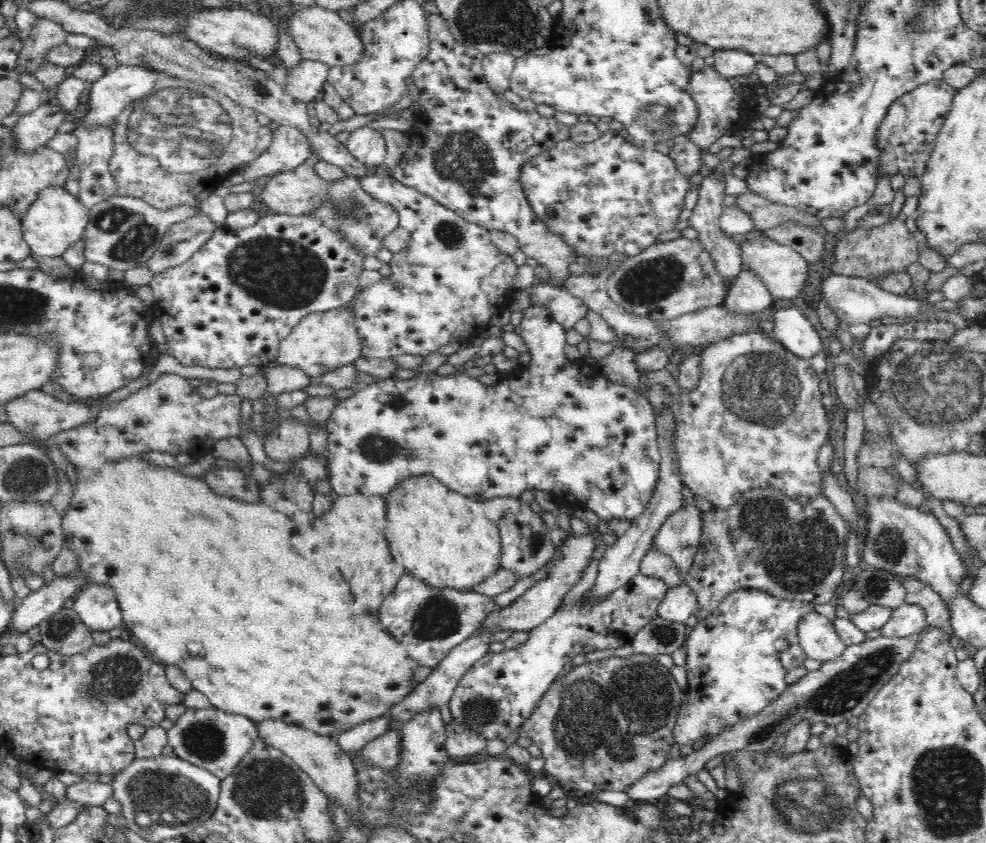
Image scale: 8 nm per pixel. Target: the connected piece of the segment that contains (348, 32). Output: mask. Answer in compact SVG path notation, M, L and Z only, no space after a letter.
M315 4L302 9L294 7L295 18L291 27L297 43L300 57L319 61L330 68L354 67L366 58L366 46L360 29L352 26L347 20L342 19L337 12L320 8Z

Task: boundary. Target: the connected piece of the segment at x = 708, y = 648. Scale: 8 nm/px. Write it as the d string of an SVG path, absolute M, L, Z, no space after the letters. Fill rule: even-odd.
M738 589L731 594L728 594L717 605L717 608L712 612L712 615L708 616L708 618L699 620L696 623L694 628L689 629L689 635L687 636L687 640L685 642L686 650L687 650L687 662L686 662L686 670L688 673L688 689L687 689L687 697L680 708L679 719L677 720L677 724L675 725L675 739L676 742L682 744L692 744L695 740L697 740L702 734L706 734L709 736L714 736L721 728L725 726L734 724L740 718L760 712L760 709L763 709L768 703L771 703L783 690L786 688L786 681L784 680L784 675L792 668L801 666L807 656L804 654L802 647L800 646L796 625L798 619L806 614L806 612L810 612L812 610L814 604L802 600L788 600L782 599L776 596L772 596L765 591L761 591L760 589ZM778 638L784 638L789 642L789 648L784 651L776 651L774 648L774 641Z

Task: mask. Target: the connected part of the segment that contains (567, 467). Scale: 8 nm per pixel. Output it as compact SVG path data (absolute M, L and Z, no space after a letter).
M534 301L531 303L531 305L524 309L523 311L523 319L521 320L521 323L514 328L514 331L520 335L520 338L522 338L522 342L526 344L532 359L528 366L528 374L532 376L530 380L528 378L520 378L520 380L509 380L509 383L512 385L512 392L500 392L500 383L498 384L486 384L484 383L480 378L473 378L472 376L469 376L466 372L458 371L454 372L452 374L440 376L440 374L437 374L436 372L430 371L429 373L420 372L416 377L413 378L397 378L397 377L389 377L388 379L380 379L377 378L375 382L373 382L371 385L364 386L363 388L360 388L358 391L353 393L351 396L348 396L348 398L345 398L344 400L339 400L334 405L334 408L332 409L331 415L329 416L329 419L324 425L325 427L325 433L328 439L328 450L325 455L326 460L326 468L328 470L328 476L330 482L330 487L332 488L332 491L338 495L338 496L344 496L347 494L350 495L366 495L366 496L384 496L386 492L390 492L400 480L404 479L408 476L420 476L420 474L432 474L433 476L436 476L436 479L441 480L441 482L446 485L451 490L454 490L455 492L460 492L460 494L464 496L470 496L474 499L477 499L481 503L484 503L486 501L490 501L491 499L494 499L495 497L498 498L524 498L527 496L530 496L533 492L536 491L544 491L548 490L548 482L550 482L550 486L554 486L554 484L560 484L568 494L572 492L574 496L576 496L576 500L579 500L580 502L583 502L586 504L588 509L591 509L594 511L601 520L612 520L612 518L618 518L621 520L628 520L630 522L633 522L636 518L639 518L639 516L642 516L645 511L650 507L658 479L659 479L659 466L661 464L661 455L659 451L659 446L657 443L657 428L655 423L655 405L652 405L652 401L650 400L650 388L652 384L649 381L646 381L645 378L642 378L641 380L638 380L636 385L631 384L622 384L620 381L617 380L610 380L607 376L604 376L601 374L601 371L598 369L597 365L595 366L586 366L580 368L580 364L572 364L572 360L566 359L566 343L567 343L567 328L564 328L562 324L559 322L556 322L554 320L554 317L552 317L552 311L550 311L550 307L548 307L548 303L540 303L540 301Z

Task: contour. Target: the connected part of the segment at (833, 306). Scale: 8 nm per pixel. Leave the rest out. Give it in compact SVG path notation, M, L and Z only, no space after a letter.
M836 275L822 276L818 284L818 292L822 296L822 302L828 306L828 310L846 324L869 324L872 320L884 318L886 315L904 316L915 313L918 309L932 309L923 298L904 298L893 292L880 288L869 280L860 277Z

